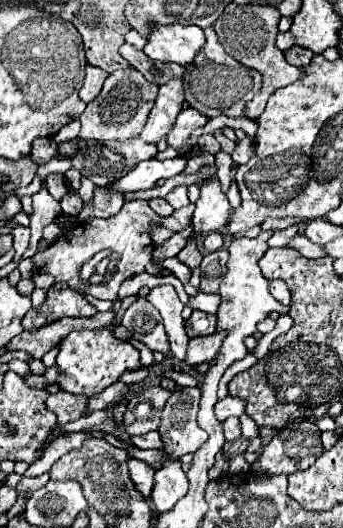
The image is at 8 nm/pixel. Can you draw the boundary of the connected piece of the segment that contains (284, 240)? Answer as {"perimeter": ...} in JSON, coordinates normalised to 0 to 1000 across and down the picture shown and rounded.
{"perimeter":[[[843,428],[843,432],[831,432],[831,436],[808,436],[808,439],[784,451],[784,466],[837,466],[843,455],[848,455],[854,447],[866,447],[866,443],[872,443],[872,432],[866,432],[866,428]]]}

